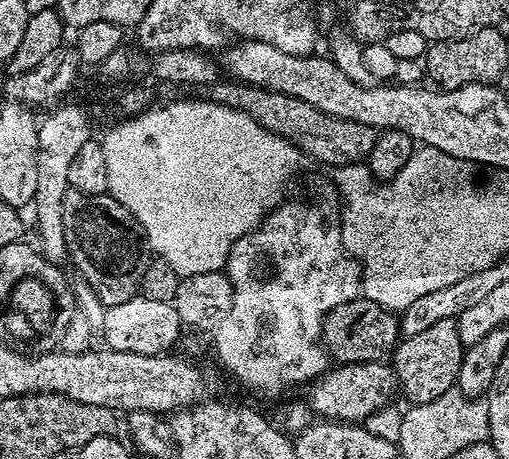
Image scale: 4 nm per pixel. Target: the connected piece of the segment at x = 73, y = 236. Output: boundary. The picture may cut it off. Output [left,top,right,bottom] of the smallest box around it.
[62,189,148,308]

